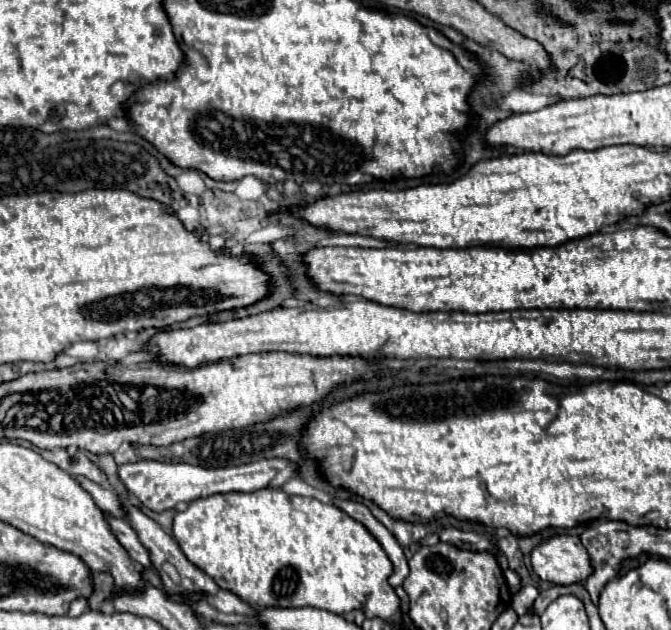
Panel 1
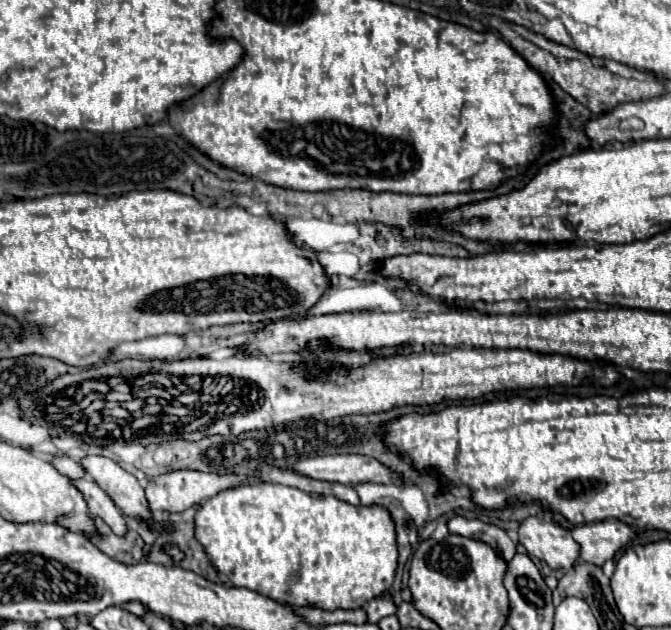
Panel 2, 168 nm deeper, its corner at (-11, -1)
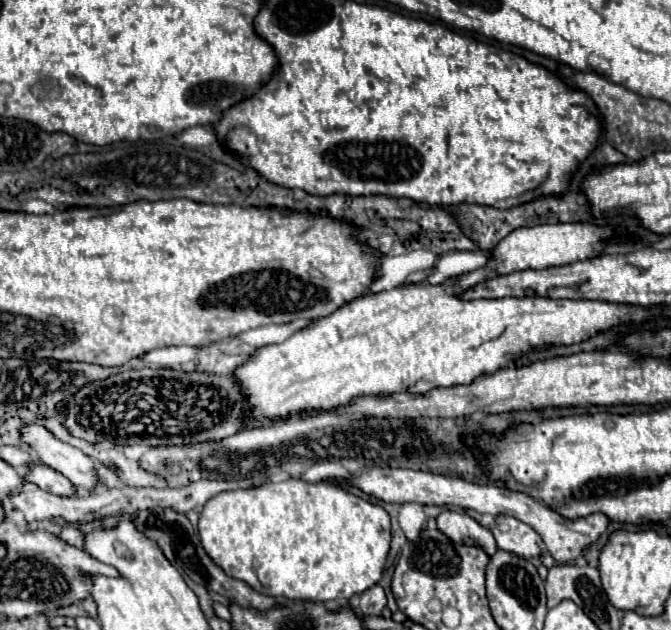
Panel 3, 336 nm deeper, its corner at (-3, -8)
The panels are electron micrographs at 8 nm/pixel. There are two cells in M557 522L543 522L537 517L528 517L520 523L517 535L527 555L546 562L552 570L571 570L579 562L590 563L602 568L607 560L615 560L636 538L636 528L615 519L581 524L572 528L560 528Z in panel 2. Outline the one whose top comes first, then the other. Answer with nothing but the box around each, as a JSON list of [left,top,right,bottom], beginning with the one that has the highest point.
[[517,517,581,570],[570,519,637,568]]

